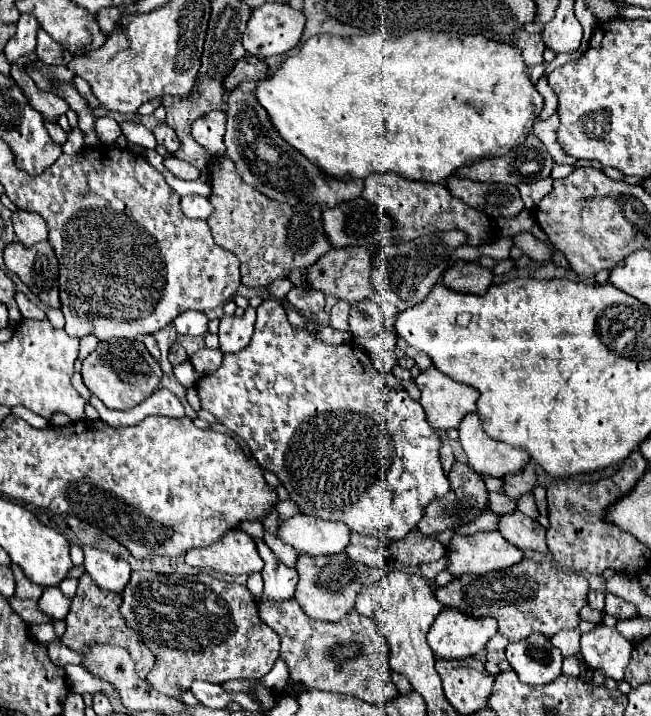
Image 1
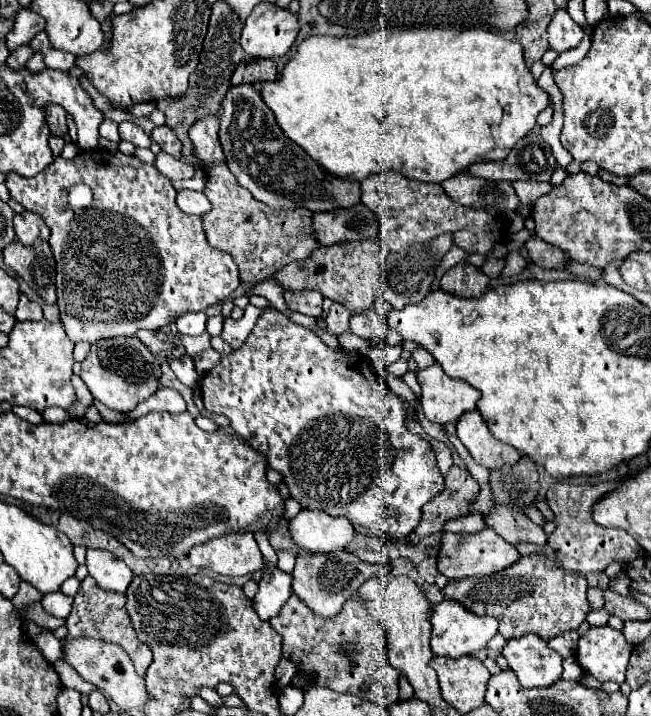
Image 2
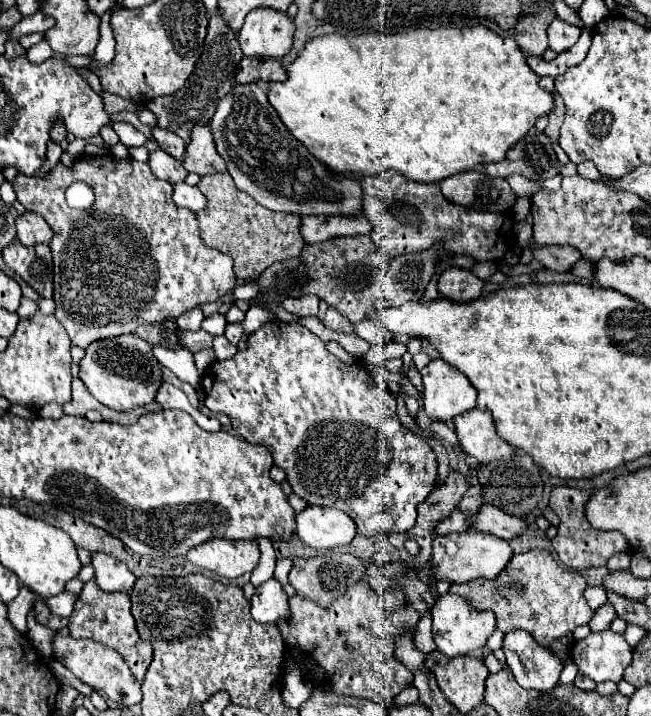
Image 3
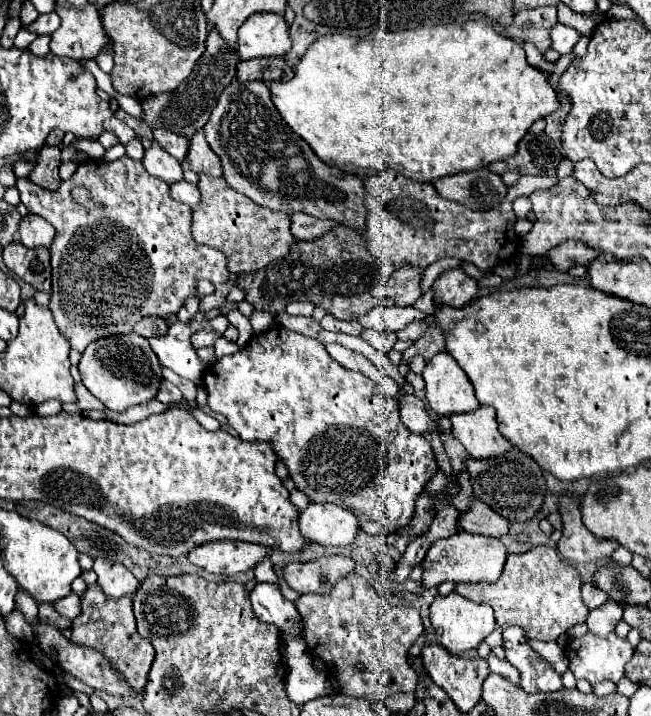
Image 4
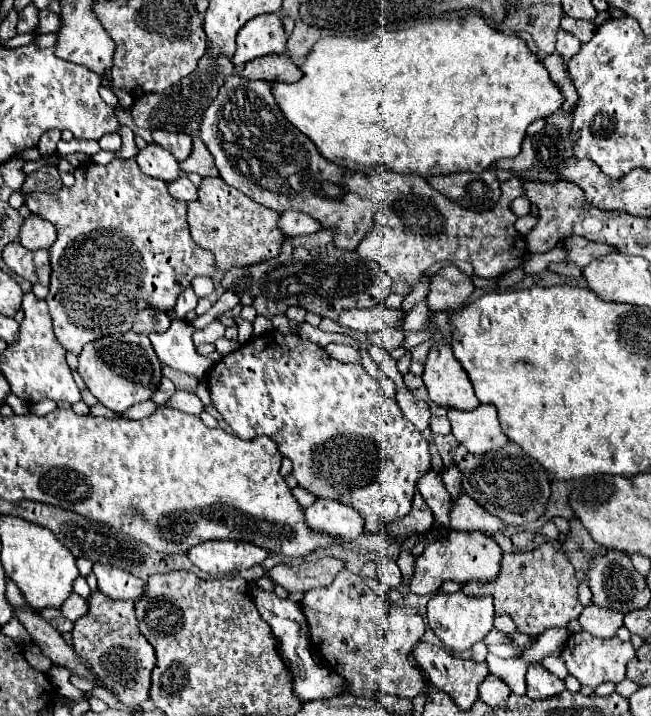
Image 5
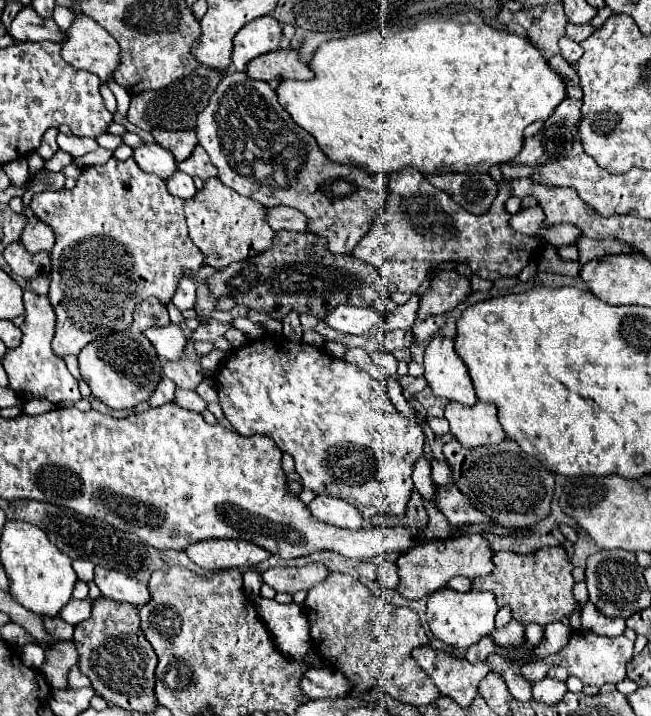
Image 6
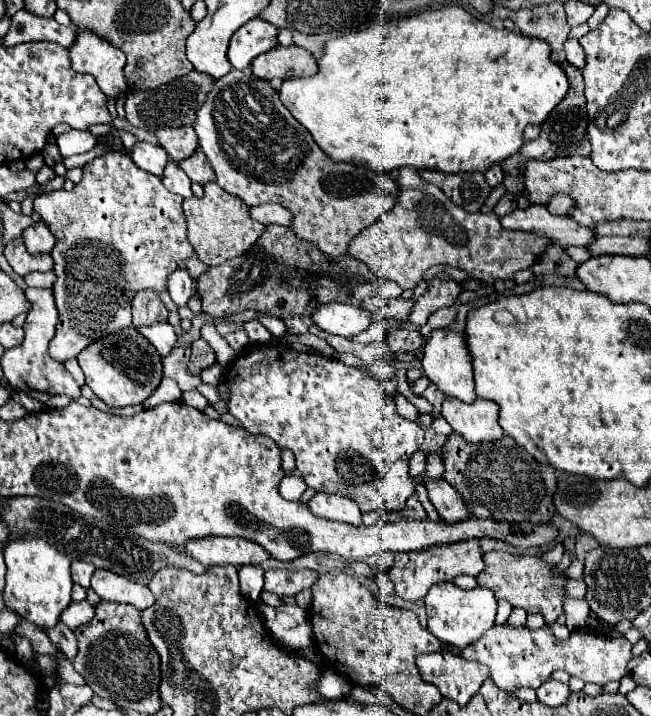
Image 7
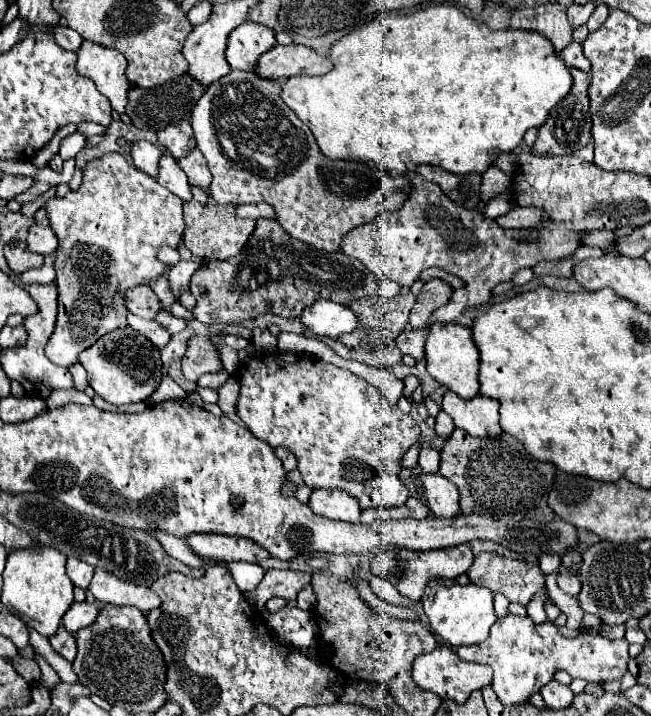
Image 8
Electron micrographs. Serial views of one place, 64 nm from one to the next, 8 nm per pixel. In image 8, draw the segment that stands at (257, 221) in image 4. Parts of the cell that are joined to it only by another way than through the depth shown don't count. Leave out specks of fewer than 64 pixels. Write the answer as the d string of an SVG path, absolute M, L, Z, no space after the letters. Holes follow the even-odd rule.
M208 196L208 204L200 204L196 200L184 202L184 246L198 256L202 262L212 262L212 260L226 260L230 256L236 256L244 244L250 240L256 220L250 218L240 218L236 216L236 204L216 204L212 196Z

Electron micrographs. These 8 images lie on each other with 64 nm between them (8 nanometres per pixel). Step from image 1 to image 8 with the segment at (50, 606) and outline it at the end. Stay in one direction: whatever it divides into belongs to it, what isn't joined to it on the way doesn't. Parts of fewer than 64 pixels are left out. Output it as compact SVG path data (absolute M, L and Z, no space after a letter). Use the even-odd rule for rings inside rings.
M74 602L74 604L70 606L70 610L64 614L62 624L64 624L64 628L66 628L68 632L78 632L80 628L90 626L90 624L96 620L98 612L100 612L100 608L98 608L96 602L94 602L94 604Z

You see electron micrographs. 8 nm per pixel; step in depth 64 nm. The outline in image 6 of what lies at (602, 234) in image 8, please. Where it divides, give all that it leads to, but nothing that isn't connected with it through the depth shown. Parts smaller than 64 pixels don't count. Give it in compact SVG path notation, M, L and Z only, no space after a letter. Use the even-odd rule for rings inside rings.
M534 206L534 208L526 208L518 214L512 216L510 220L510 226L520 232L520 234L526 234L526 236L534 236L534 232L544 232L544 212L540 210L540 206ZM558 224L554 228L546 228L544 238L548 238L548 242L552 246L564 246L564 244L572 244L580 238L580 230L576 226L568 226L568 224Z

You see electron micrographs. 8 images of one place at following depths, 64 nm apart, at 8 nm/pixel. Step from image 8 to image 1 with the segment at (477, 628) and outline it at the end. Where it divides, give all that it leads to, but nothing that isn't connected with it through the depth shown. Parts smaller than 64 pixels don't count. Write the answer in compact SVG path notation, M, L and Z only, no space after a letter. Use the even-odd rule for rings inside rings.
M444 608L428 630L428 646L436 658L460 660L478 654L498 632L494 618L468 618L452 608Z

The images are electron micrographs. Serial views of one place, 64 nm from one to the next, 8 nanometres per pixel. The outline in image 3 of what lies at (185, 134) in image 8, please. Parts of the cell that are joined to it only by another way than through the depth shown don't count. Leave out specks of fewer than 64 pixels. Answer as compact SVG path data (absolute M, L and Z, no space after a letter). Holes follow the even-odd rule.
M158 126L152 128L152 136L154 136L154 140L158 142L158 146L164 152L168 152L170 156L174 156L176 160L182 160L184 158L186 144L184 144L184 140L180 136L176 136L174 132L168 132L164 128L158 128Z

